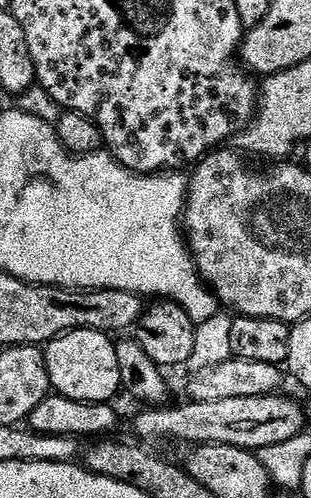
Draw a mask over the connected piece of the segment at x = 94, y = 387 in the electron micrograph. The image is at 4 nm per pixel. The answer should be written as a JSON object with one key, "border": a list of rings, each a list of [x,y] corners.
{"border":[[[68,331],[66,335],[60,335],[57,339],[51,340],[49,344],[44,348],[45,352],[45,364],[49,370],[49,379],[51,387],[56,394],[66,395],[68,399],[74,399],[75,401],[83,401],[84,403],[109,403],[113,401],[113,398],[117,395],[117,390],[120,389],[121,383],[123,387],[123,372],[121,369],[121,362],[117,356],[117,343],[114,342],[106,332],[103,331]]]}

